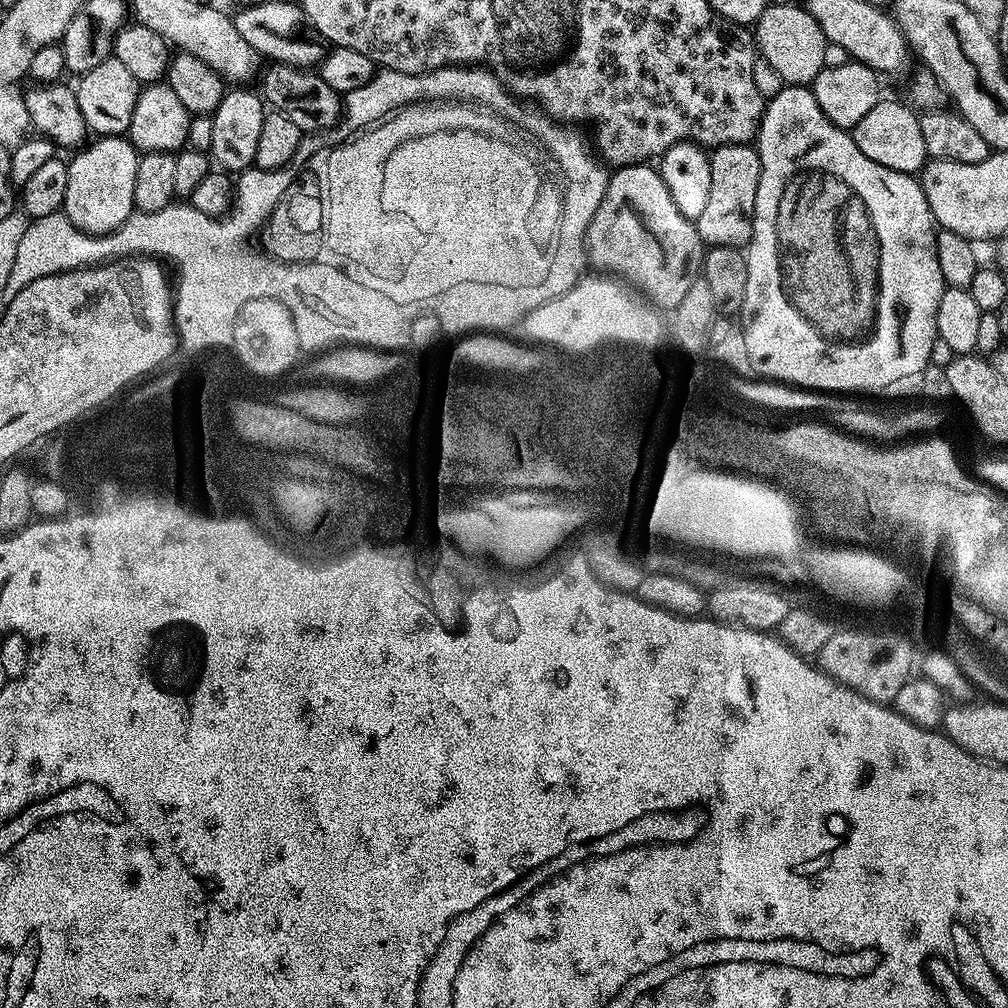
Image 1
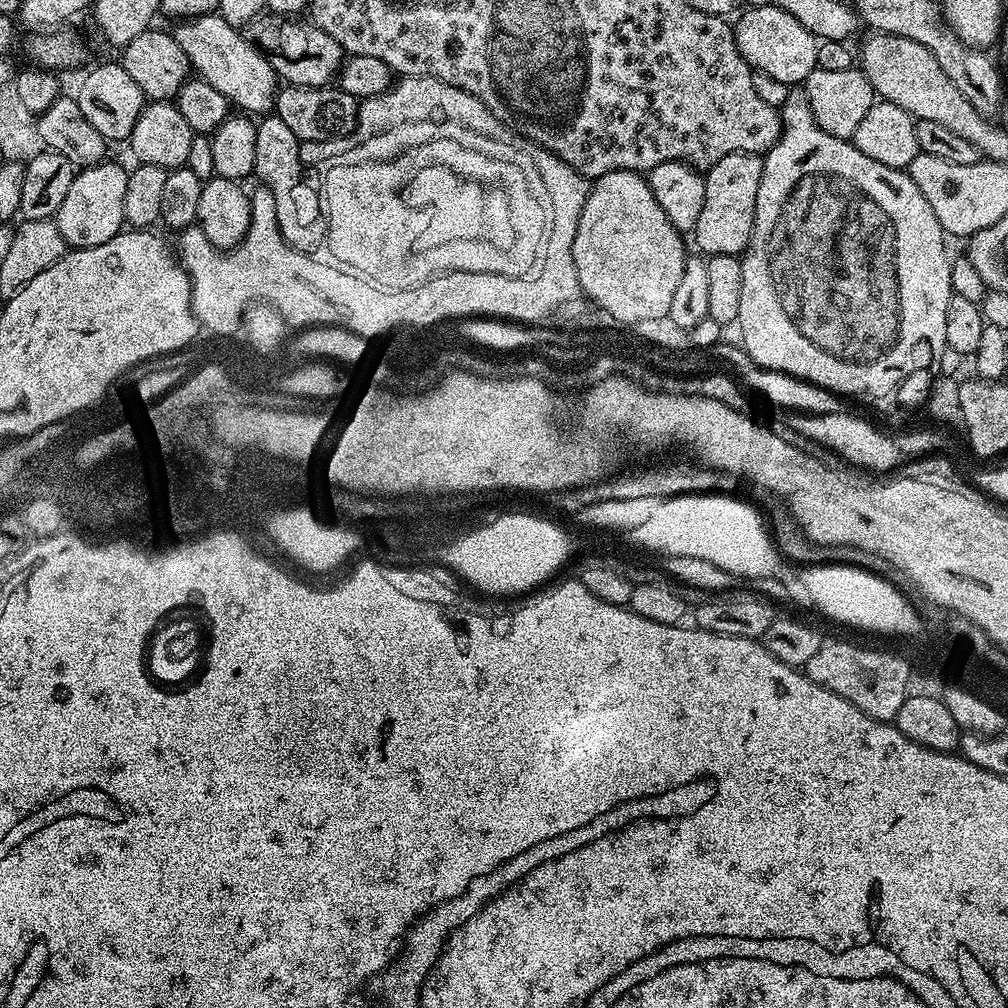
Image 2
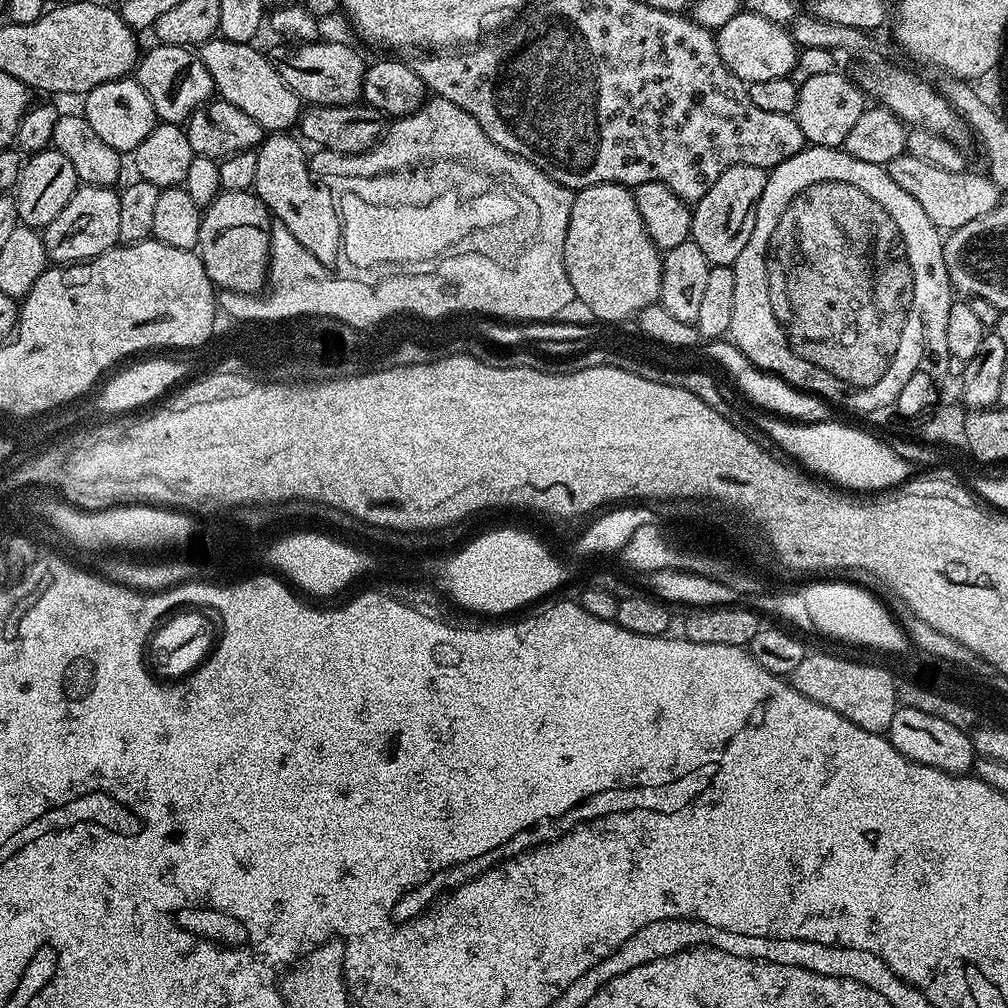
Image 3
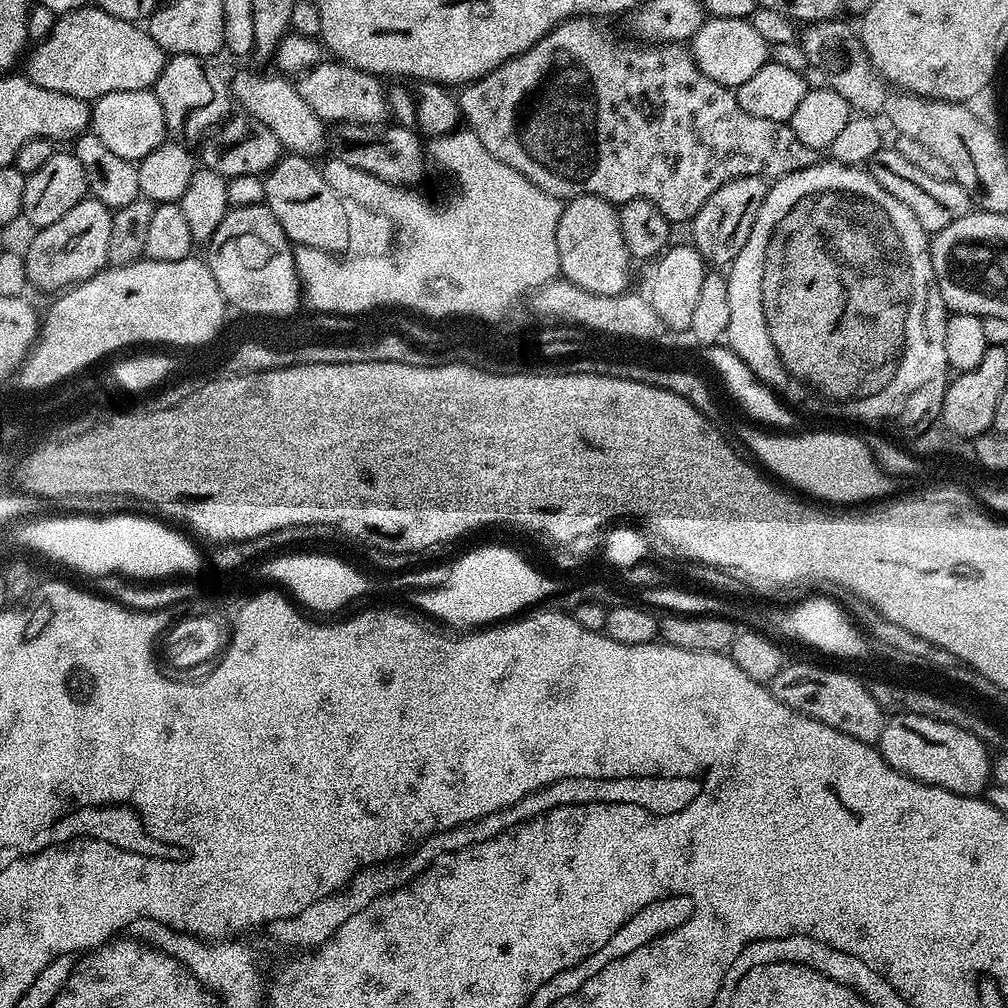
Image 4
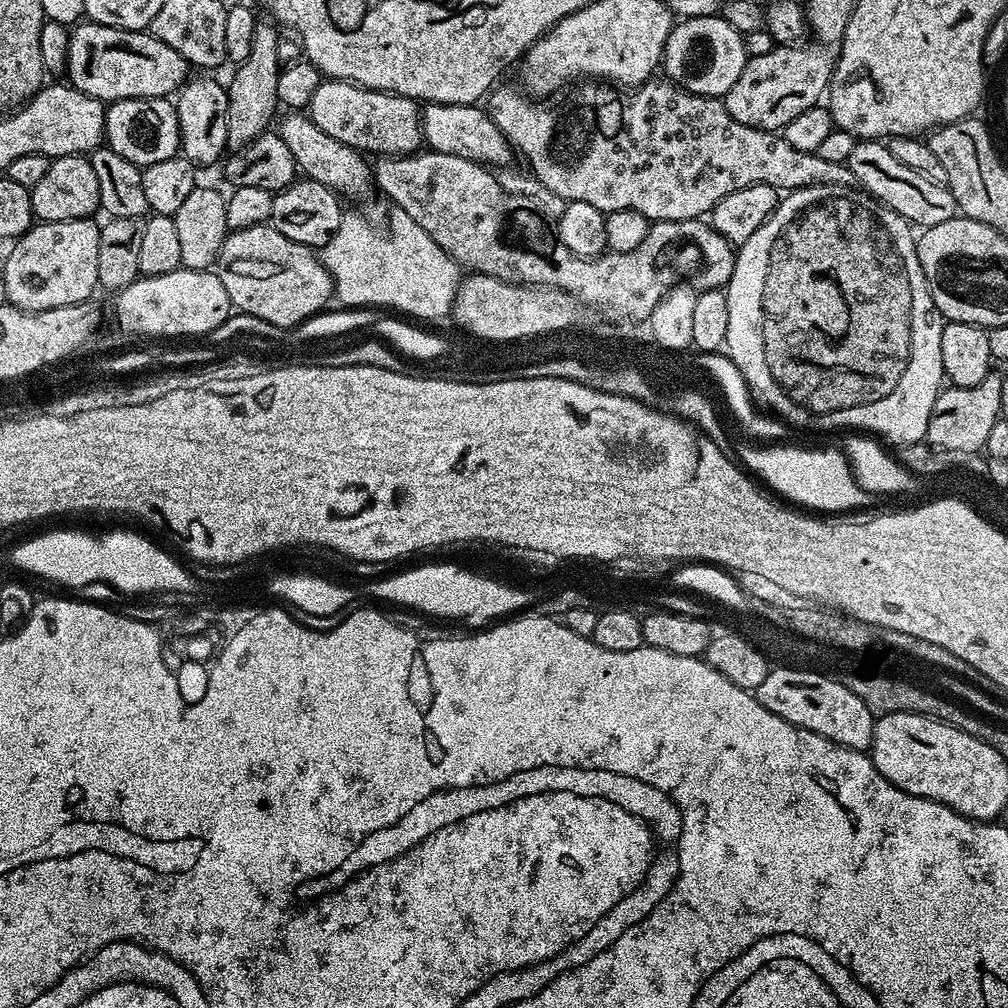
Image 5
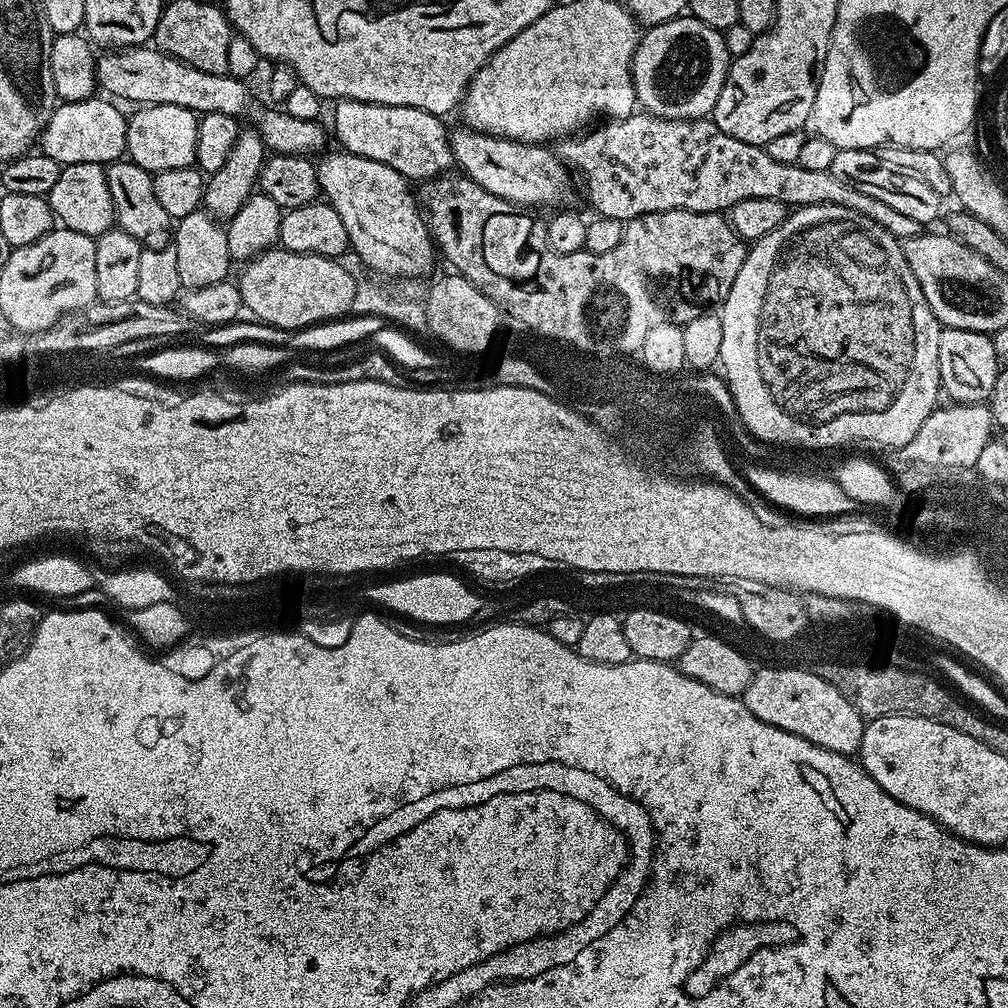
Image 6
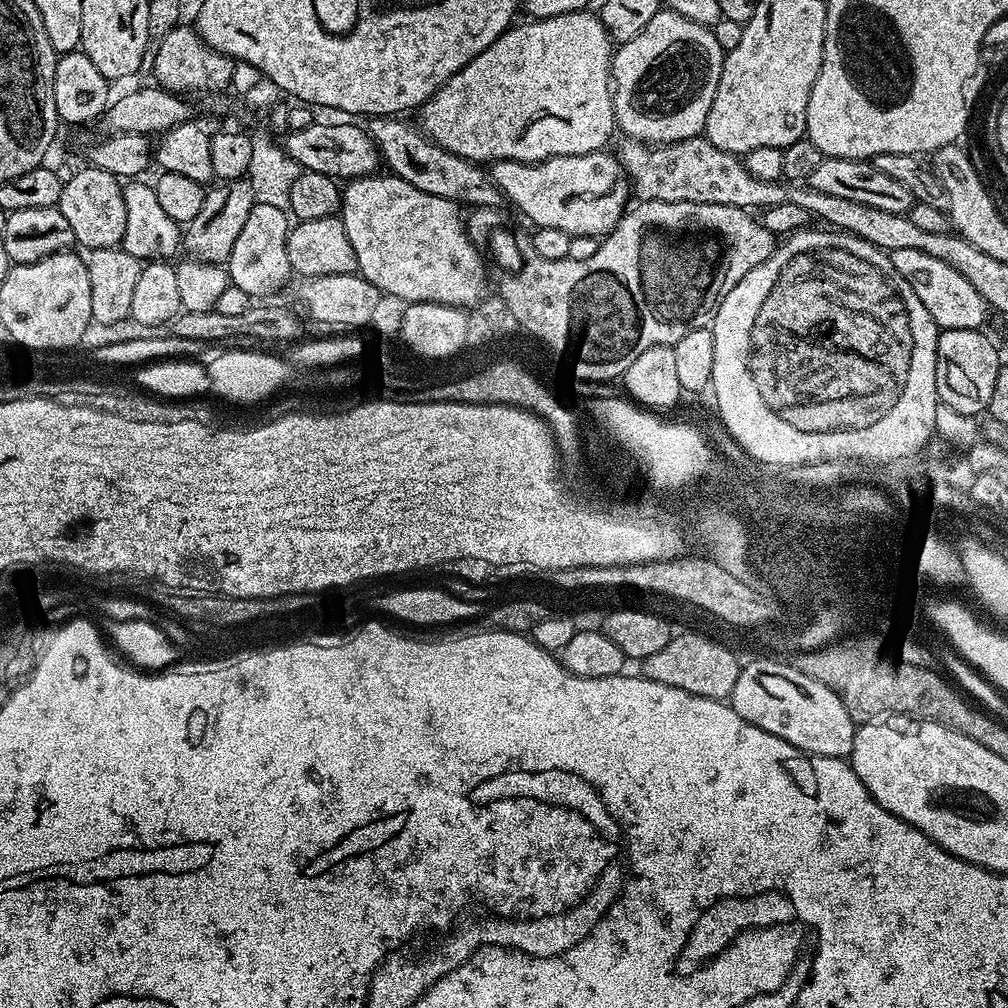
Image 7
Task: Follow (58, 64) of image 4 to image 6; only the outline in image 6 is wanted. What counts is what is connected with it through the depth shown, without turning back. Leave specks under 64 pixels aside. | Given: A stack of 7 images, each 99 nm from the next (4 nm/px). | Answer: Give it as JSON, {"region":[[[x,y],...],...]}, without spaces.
{"region":[[[155,46],[108,50],[103,54],[105,56],[101,55],[96,61],[96,82],[101,89],[105,88],[109,92],[105,92],[109,97],[117,101],[133,100],[133,105],[136,106],[146,104],[182,106],[197,114],[213,112],[237,118],[249,116],[250,119],[256,120],[252,122],[257,134],[262,138],[265,149],[269,153],[281,156],[312,158],[329,147],[330,136],[326,128],[324,133],[323,123],[290,118],[288,112],[276,106],[263,108],[262,105],[256,104],[251,90],[247,88],[249,85],[239,80],[237,76],[206,74],[206,70],[198,70],[178,58],[168,56]]]}

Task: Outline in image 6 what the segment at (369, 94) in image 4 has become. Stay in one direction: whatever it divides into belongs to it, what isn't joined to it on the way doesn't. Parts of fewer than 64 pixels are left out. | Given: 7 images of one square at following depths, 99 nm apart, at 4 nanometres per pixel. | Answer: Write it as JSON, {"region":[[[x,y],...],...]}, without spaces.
{"region":[[[357,100],[335,101],[332,112],[334,140],[345,152],[382,162],[409,182],[432,180],[453,167],[452,142],[445,121],[414,106],[386,106]]]}

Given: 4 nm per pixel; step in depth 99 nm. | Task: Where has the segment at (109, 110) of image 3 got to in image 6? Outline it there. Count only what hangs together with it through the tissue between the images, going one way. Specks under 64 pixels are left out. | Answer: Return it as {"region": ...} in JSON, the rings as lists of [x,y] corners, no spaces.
{"region":[[[146,104],[135,109],[133,116],[127,117],[126,156],[133,164],[142,166],[142,170],[153,174],[162,170],[182,170],[196,163],[198,146],[197,113],[182,106],[169,104]]]}

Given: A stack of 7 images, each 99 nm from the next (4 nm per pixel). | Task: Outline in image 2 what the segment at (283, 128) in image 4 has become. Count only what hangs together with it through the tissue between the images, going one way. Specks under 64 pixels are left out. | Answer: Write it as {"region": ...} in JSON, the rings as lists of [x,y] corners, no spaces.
{"region":[[[219,14],[196,16],[193,20],[181,20],[175,27],[174,35],[178,46],[182,46],[182,54],[186,54],[195,75],[199,79],[210,82],[210,86],[214,86],[214,90],[218,90],[218,94],[222,94],[229,105],[236,107],[237,104],[240,107],[237,109],[244,114],[253,114],[252,112],[268,114],[273,111],[278,91],[276,71],[254,45],[244,40],[241,29],[230,26],[230,22],[226,22]]]}

